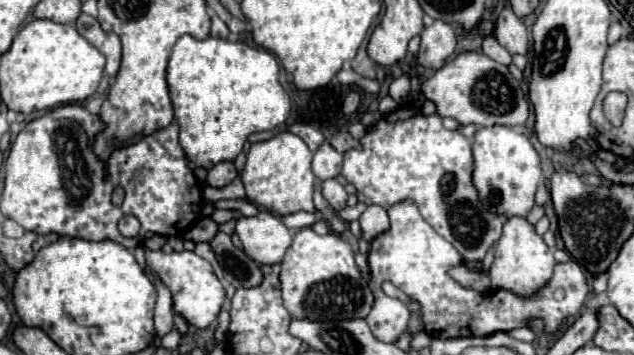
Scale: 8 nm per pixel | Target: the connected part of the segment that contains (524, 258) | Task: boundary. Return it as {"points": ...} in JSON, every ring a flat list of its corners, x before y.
{"points":[[509,218,507,224,503,226,503,234,501,234,499,242,495,244,495,260,493,260,491,274,489,274,493,290,509,290,521,298,535,298,549,284,549,280,553,276,553,268,555,268,553,254,547,248,547,244,543,242,543,238,535,234,535,228,525,218]]}

